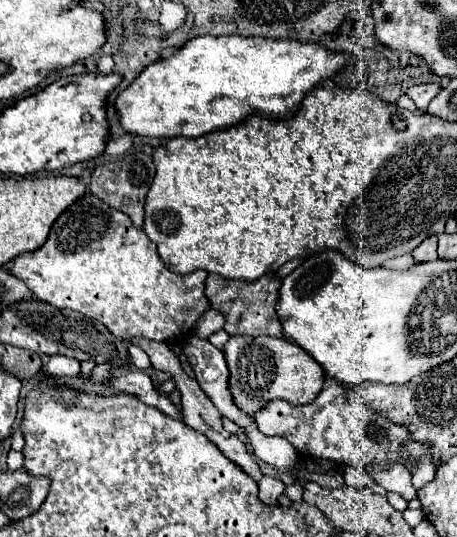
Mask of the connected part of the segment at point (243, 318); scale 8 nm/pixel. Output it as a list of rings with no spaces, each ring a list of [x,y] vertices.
[[[273,272],[261,276],[255,282],[237,282],[237,280],[227,280],[223,276],[217,276],[217,274],[209,274],[205,280],[205,296],[209,296],[211,308],[225,316],[223,330],[229,336],[269,334],[269,336],[283,338],[283,330],[281,330],[281,324],[275,312],[275,304],[279,298],[279,286],[281,286],[281,280]]]

